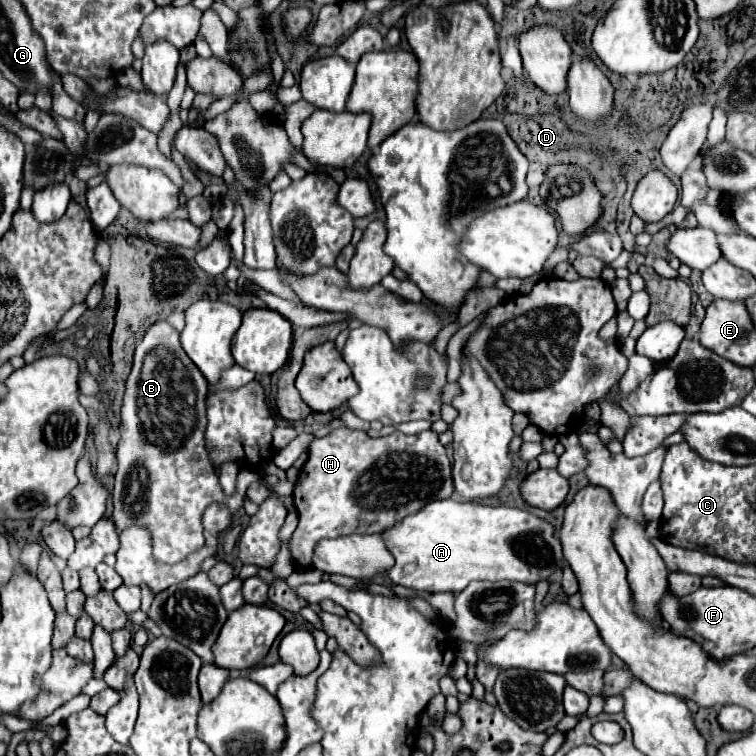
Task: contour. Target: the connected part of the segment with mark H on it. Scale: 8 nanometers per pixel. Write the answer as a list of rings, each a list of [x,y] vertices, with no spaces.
[[[347,427],[335,429],[329,435],[313,441],[313,445],[309,447],[309,459],[301,467],[299,479],[295,483],[293,501],[299,515],[299,525],[289,539],[293,565],[297,569],[313,567],[313,549],[321,539],[337,539],[353,533],[381,533],[389,529],[389,525],[397,525],[397,521],[417,513],[429,501],[447,499],[451,497],[451,493],[451,465],[445,455],[445,447],[439,443],[439,437],[433,429],[419,435],[403,435],[395,431],[385,437],[369,437],[365,431],[353,431]]]

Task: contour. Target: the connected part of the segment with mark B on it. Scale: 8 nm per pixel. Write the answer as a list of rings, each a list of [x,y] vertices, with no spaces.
[[[157,321],[149,327],[143,339],[135,347],[133,355],[133,369],[125,383],[123,407],[121,407],[121,425],[119,433],[121,439],[117,443],[117,461],[119,469],[115,473],[113,483],[113,521],[117,531],[131,527],[131,525],[145,525],[153,535],[153,555],[159,563],[179,563],[195,549],[203,547],[203,525],[201,515],[207,505],[221,501],[225,503],[231,513],[237,513],[243,507],[245,491],[253,481],[259,481],[257,471],[241,469],[237,475],[237,493],[227,497],[219,485],[219,477],[213,471],[213,463],[205,449],[205,393],[209,385],[195,363],[183,353],[179,343],[179,333],[167,323]]]

